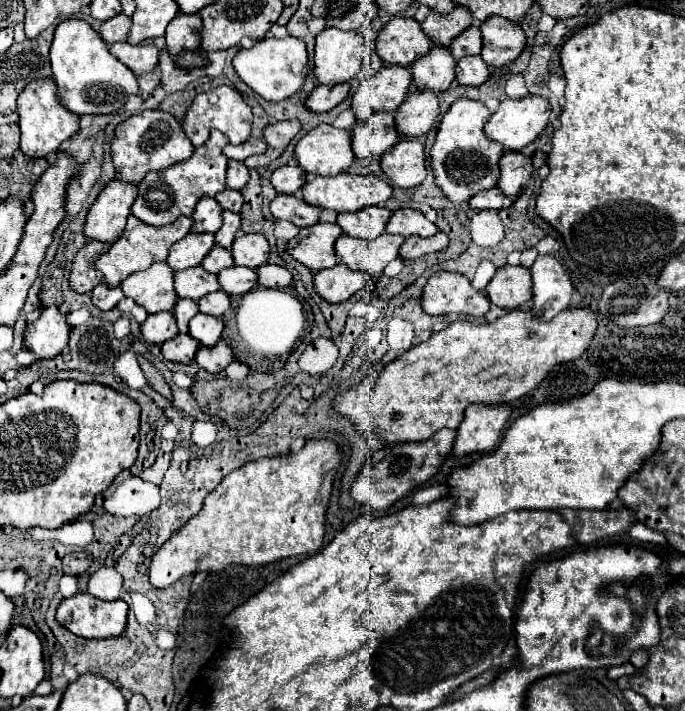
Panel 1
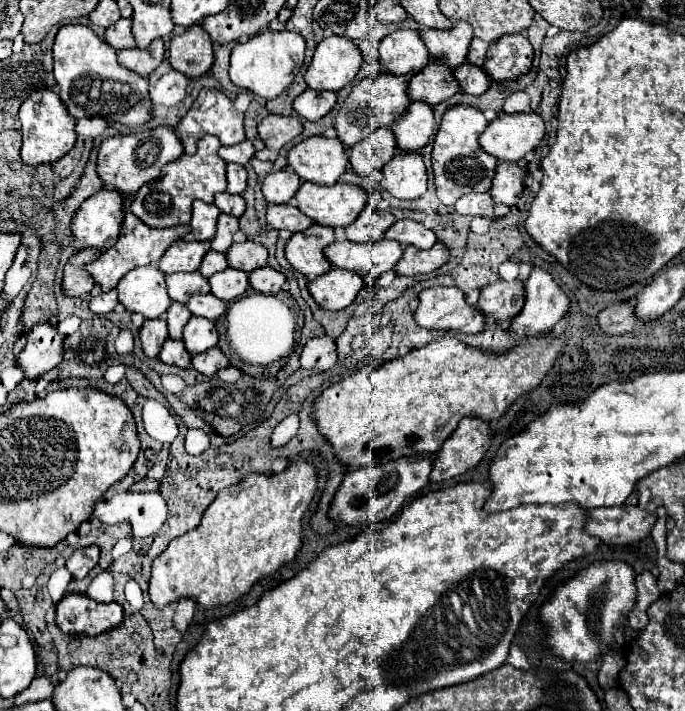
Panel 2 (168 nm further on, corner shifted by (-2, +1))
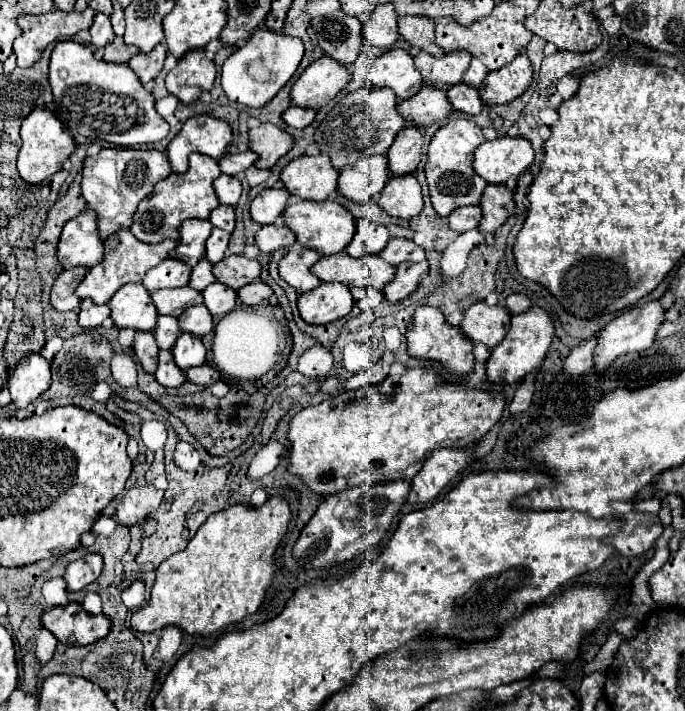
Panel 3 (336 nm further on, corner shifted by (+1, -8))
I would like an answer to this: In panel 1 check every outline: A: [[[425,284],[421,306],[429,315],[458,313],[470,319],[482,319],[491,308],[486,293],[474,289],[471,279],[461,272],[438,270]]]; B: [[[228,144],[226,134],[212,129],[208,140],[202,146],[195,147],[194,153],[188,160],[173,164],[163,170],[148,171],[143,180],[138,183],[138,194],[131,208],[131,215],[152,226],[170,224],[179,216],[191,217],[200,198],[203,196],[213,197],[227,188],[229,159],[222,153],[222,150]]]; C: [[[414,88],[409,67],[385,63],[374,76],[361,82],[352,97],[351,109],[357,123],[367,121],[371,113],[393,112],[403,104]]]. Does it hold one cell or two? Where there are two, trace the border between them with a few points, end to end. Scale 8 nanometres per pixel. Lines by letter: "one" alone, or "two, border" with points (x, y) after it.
A: one
B: one
C: one

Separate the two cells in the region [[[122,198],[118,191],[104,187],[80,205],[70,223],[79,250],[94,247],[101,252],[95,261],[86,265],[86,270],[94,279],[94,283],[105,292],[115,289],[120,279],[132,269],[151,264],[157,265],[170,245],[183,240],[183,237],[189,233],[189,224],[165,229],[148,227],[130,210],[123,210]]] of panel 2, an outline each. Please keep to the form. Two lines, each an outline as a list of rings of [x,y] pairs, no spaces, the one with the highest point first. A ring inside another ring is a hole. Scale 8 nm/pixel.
[[[104,187],[80,205],[70,223],[79,250],[94,247],[103,252],[114,246],[125,215],[122,198],[118,191]]]
[[[126,210],[118,240],[113,247],[101,252],[95,261],[87,264],[86,270],[94,279],[94,283],[98,284],[102,291],[108,292],[115,289],[120,279],[132,269],[151,264],[157,265],[160,257],[164,255],[170,245],[178,240],[183,240],[187,233],[189,233],[189,224],[154,229],[140,221],[130,210]]]

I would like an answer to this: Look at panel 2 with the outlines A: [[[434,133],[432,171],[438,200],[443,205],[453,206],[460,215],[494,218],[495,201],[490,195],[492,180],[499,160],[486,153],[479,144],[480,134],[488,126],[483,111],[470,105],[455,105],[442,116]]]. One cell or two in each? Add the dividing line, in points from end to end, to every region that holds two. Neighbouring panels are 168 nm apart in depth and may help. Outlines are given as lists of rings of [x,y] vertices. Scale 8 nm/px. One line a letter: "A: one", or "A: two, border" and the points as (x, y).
A: two, border (488, 192), (474, 191), (466, 193), (453, 206)

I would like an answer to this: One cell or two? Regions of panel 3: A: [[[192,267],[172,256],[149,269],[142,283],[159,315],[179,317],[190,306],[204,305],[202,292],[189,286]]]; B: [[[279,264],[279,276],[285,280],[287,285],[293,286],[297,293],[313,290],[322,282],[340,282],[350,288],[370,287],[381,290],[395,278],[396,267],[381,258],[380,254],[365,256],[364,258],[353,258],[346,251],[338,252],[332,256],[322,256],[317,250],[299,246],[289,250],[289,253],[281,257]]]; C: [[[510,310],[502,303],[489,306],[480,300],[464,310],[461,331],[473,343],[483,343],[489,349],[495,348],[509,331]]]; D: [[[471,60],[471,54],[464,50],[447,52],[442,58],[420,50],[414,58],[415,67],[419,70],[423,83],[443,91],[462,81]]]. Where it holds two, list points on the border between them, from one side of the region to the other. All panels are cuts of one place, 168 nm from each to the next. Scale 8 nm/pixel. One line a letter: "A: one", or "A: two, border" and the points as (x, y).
A: two, border (188, 285), (160, 287), (151, 293)
B: two, border (322, 256), (311, 267), (311, 270), (321, 280)
C: one
D: one

